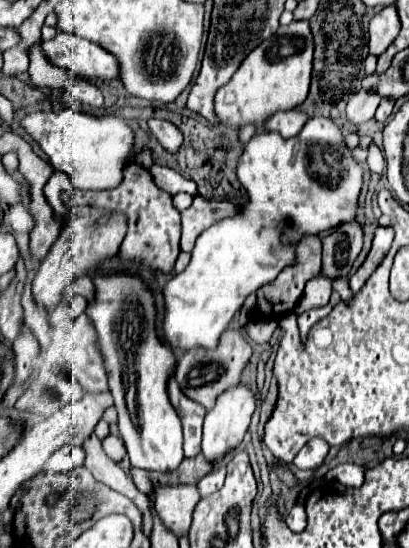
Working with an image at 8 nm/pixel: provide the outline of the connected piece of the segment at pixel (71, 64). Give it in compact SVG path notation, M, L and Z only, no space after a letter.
M58 31L54 39L40 43L40 49L42 49L42 55L52 65L62 67L76 77L86 77L86 79L118 77L116 59L96 43L88 43L82 37L64 35L62 31Z

